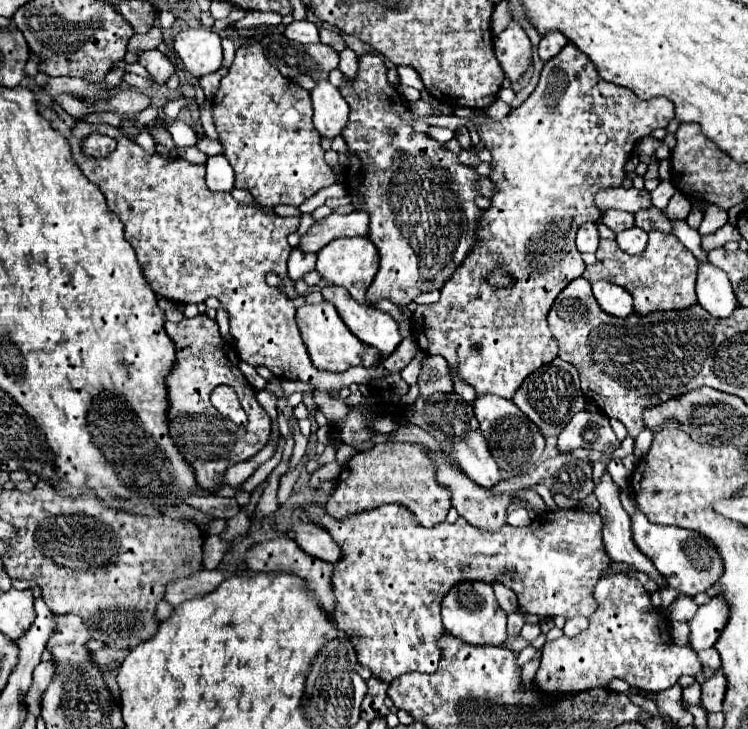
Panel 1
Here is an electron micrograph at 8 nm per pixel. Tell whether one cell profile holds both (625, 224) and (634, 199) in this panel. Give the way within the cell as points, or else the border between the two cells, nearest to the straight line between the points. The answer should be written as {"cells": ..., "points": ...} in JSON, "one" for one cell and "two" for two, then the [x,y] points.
{"cells":"two","points":[[602,213],[605,213],[607,210],[610,209],[615,209],[622,210],[625,212],[632,212],[633,214],[635,214]]}

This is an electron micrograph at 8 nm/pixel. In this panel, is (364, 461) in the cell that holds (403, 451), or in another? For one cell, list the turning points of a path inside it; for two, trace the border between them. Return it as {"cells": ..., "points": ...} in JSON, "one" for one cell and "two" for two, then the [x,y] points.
{"cells":"one","points":[[384,457]]}

